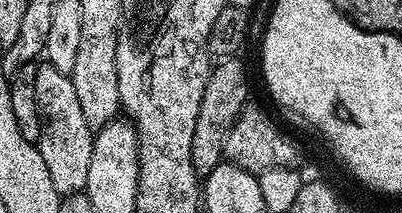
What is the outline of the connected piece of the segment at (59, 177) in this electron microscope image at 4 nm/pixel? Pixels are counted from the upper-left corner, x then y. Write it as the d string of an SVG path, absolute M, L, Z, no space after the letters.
M39 66L36 73L36 101L38 116L42 119L42 132L36 146L44 165L48 167L52 185L59 196L85 192L95 132L84 121L80 97L76 97L76 85L72 85L69 75L60 73L54 67Z

